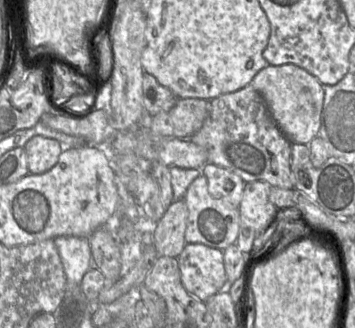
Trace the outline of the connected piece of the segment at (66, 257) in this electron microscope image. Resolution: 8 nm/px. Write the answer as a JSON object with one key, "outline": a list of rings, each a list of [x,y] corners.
{"outline":[[[58,236],[53,240],[61,257],[68,284],[81,287],[84,275],[92,267],[89,237]]]}

